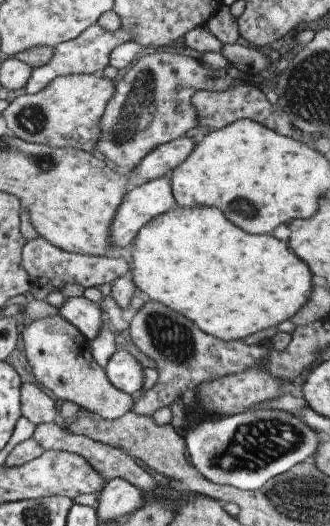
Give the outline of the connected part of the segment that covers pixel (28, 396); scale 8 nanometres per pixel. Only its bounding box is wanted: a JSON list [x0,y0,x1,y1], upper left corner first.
[20,382,55,424]

